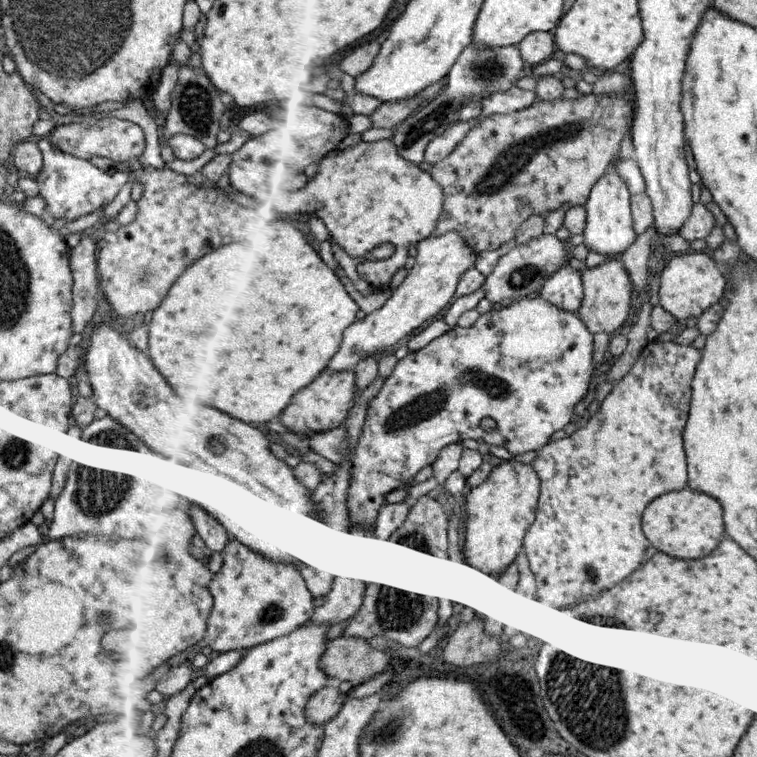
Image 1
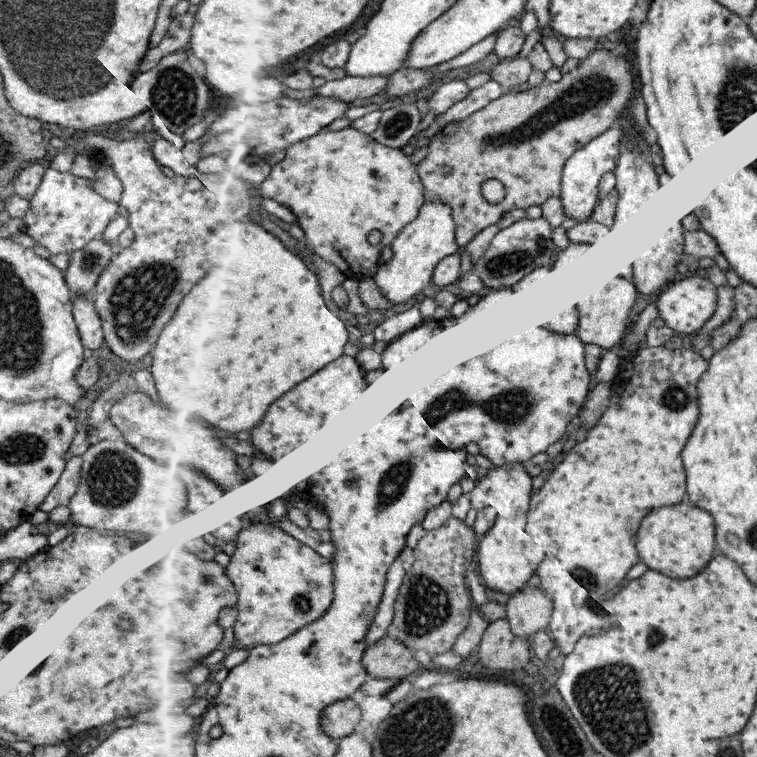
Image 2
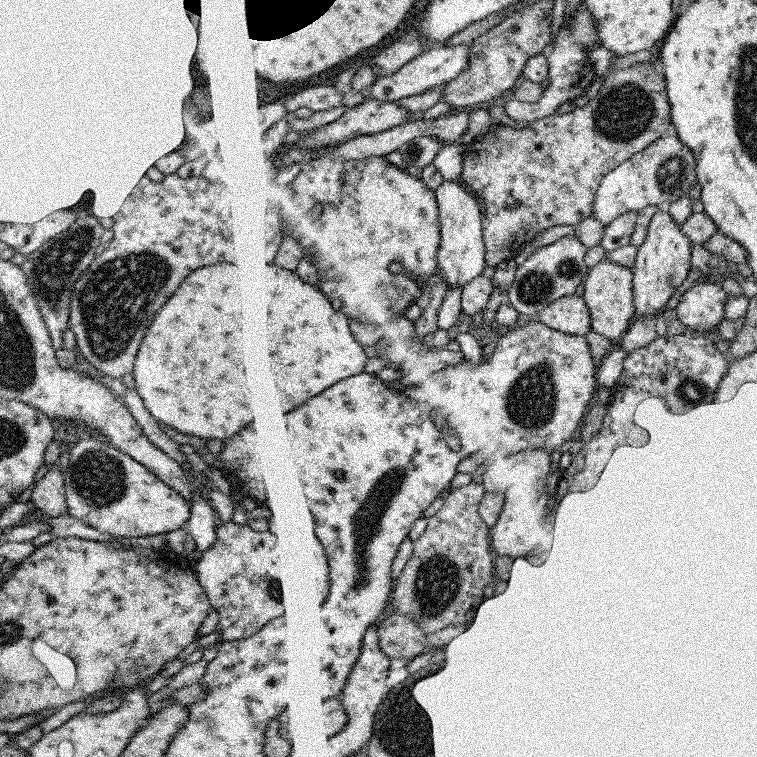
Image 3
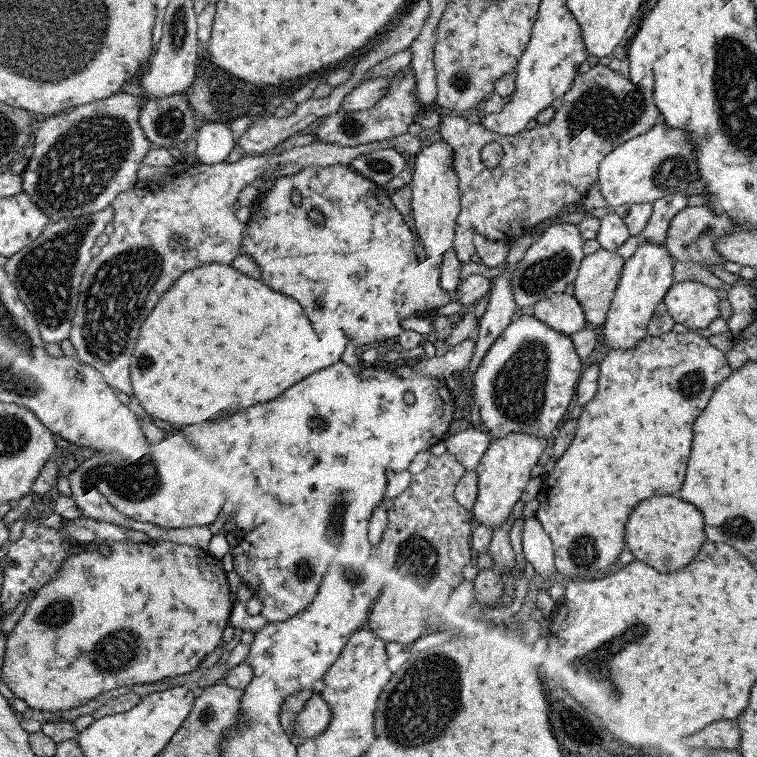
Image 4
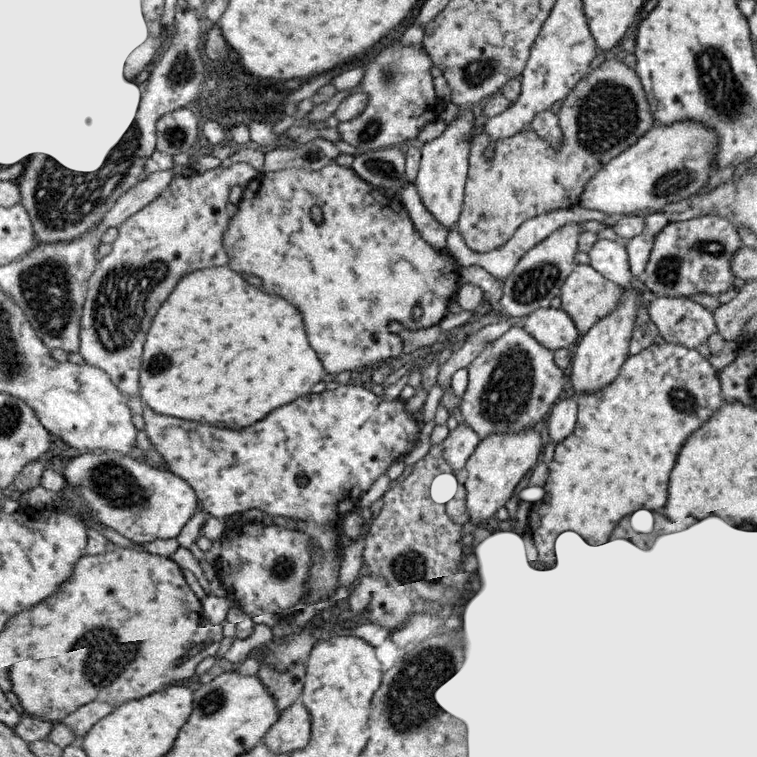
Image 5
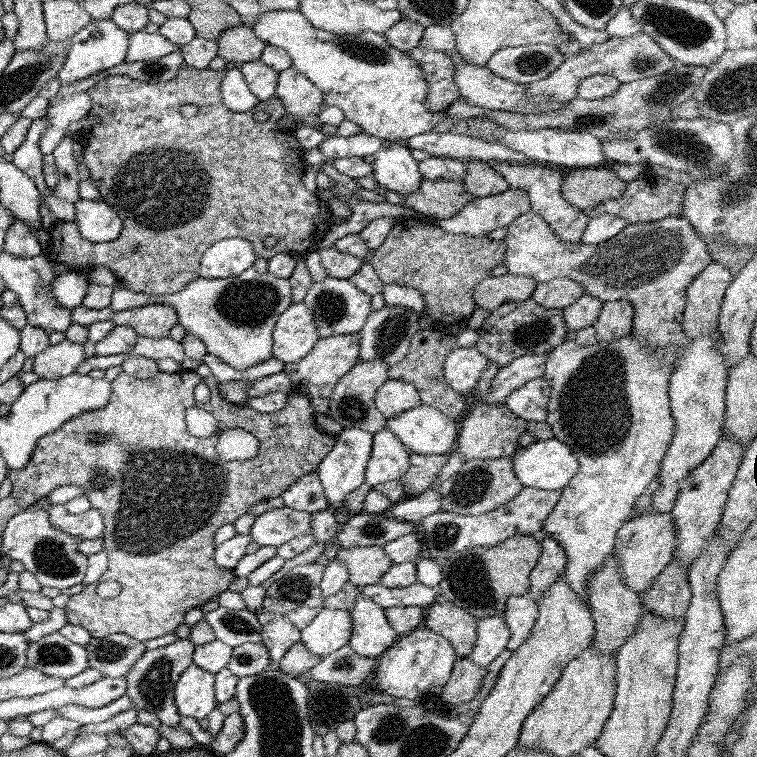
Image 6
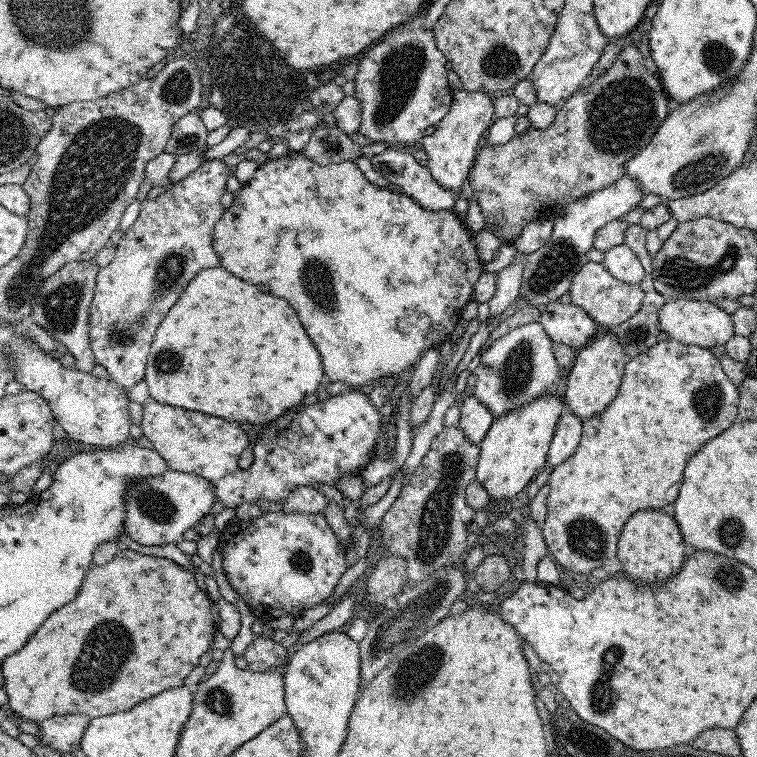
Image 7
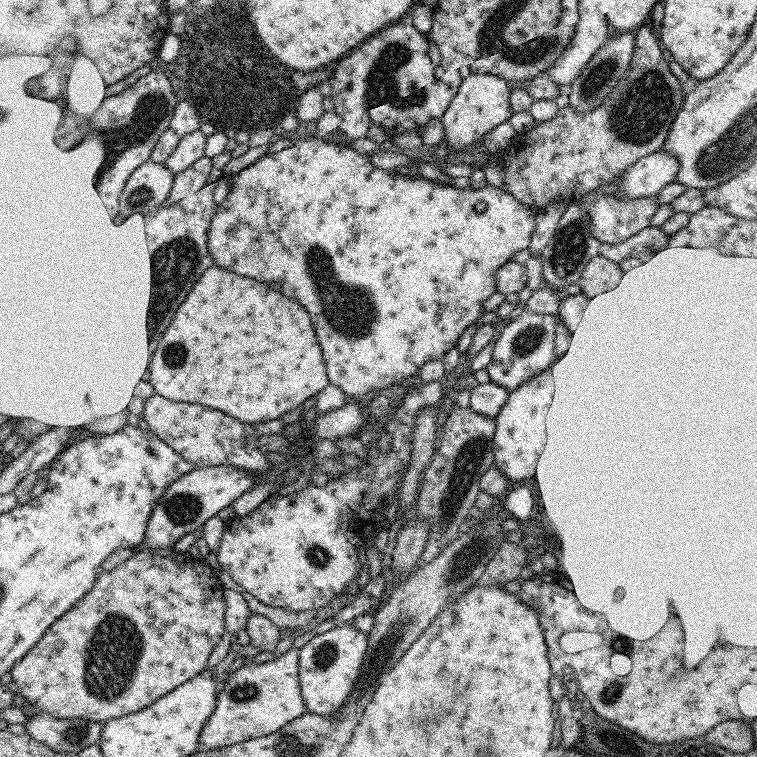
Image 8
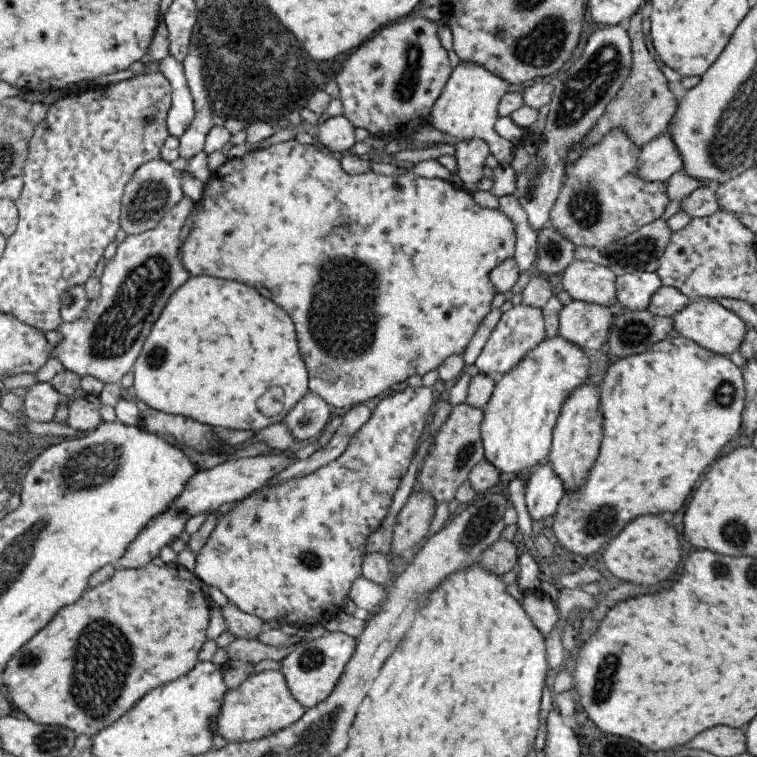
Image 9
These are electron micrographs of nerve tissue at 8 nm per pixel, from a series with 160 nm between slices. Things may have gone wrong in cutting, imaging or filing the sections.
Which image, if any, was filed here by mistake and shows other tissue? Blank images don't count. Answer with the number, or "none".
6

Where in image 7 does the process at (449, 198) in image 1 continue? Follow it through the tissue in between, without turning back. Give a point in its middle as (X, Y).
(533, 177)

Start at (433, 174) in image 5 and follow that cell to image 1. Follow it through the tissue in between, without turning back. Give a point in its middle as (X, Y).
(441, 259)

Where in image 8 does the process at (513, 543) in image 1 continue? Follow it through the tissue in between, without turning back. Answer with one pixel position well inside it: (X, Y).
(534, 423)

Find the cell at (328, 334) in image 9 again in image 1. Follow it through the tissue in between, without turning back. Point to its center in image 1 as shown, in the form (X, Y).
(367, 196)

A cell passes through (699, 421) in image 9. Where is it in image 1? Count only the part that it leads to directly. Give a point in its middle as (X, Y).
(587, 535)

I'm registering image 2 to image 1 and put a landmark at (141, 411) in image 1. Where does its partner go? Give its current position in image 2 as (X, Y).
(144, 426)

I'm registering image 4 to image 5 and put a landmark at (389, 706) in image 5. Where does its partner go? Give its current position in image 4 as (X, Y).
(395, 706)

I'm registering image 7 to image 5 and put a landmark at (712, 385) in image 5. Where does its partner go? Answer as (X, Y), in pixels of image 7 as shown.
(723, 382)

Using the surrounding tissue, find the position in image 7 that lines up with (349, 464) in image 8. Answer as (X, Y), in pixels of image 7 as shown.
(337, 469)

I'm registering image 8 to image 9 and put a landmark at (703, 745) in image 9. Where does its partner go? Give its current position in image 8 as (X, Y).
(715, 740)

